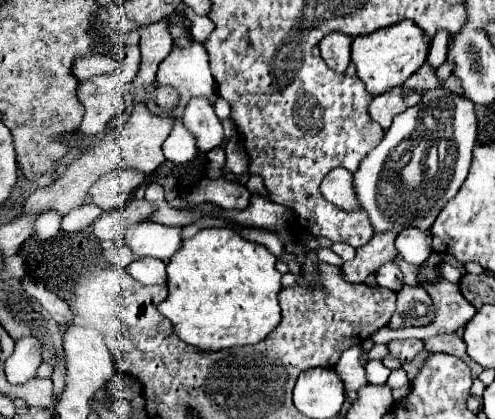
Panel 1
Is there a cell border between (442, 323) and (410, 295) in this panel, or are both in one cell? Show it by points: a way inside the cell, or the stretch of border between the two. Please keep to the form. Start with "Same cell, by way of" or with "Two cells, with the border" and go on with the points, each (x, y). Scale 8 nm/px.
Two cells, with the border (386, 327), (399, 329), (429, 324), (434, 318), (434, 304), (429, 294), (427, 294), (427, 288)

